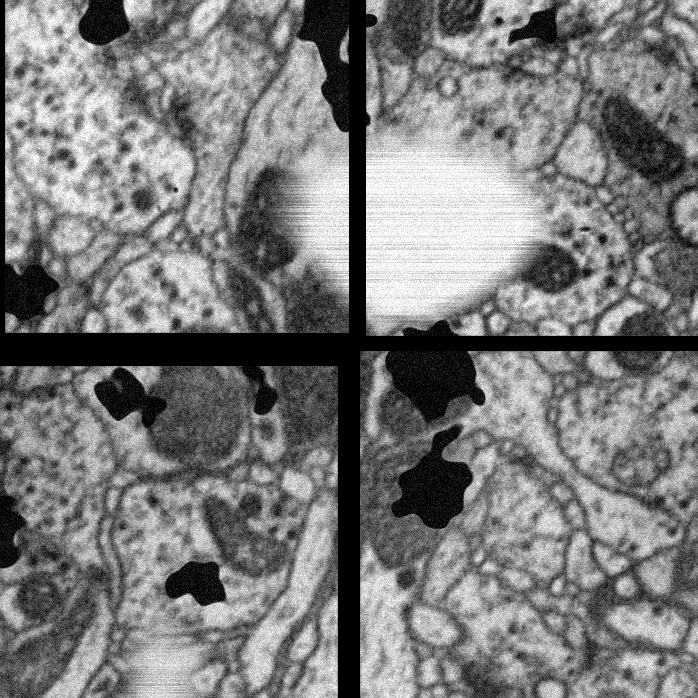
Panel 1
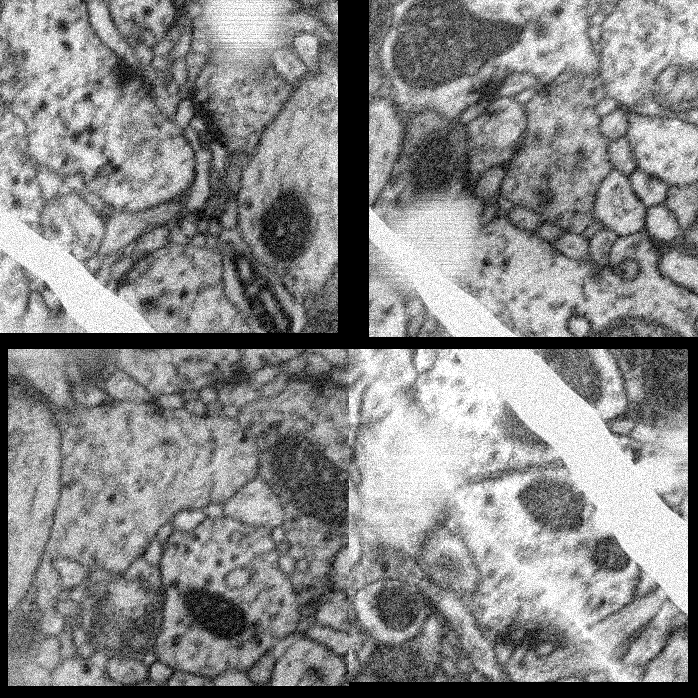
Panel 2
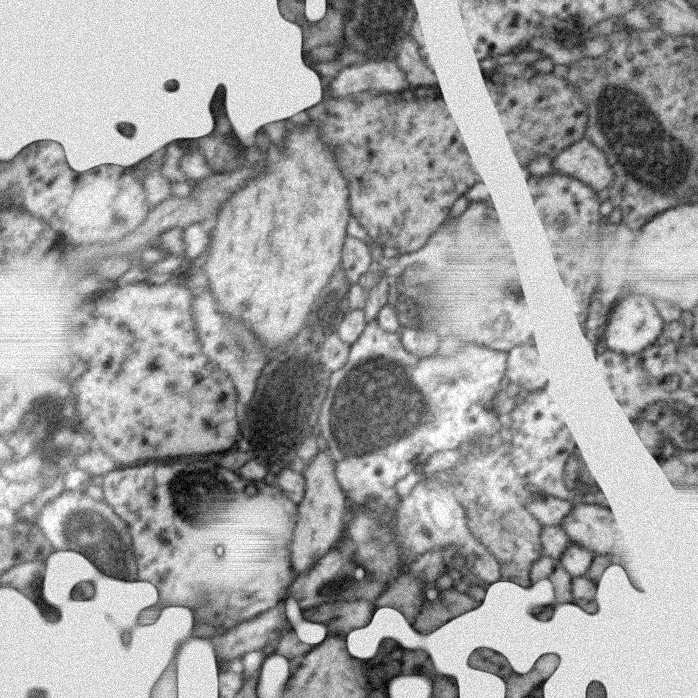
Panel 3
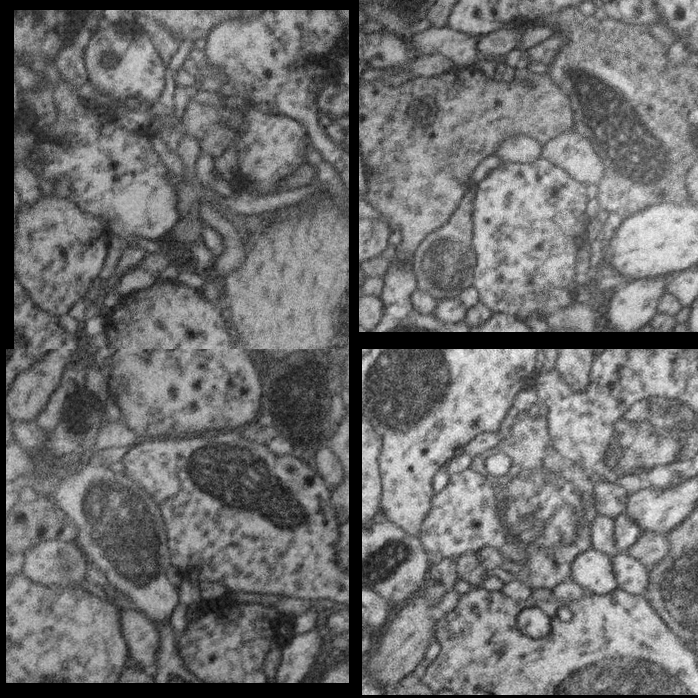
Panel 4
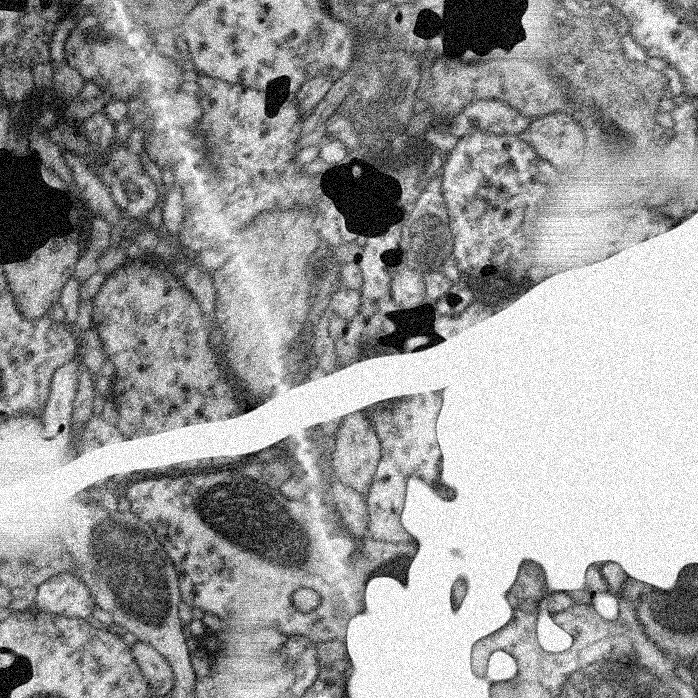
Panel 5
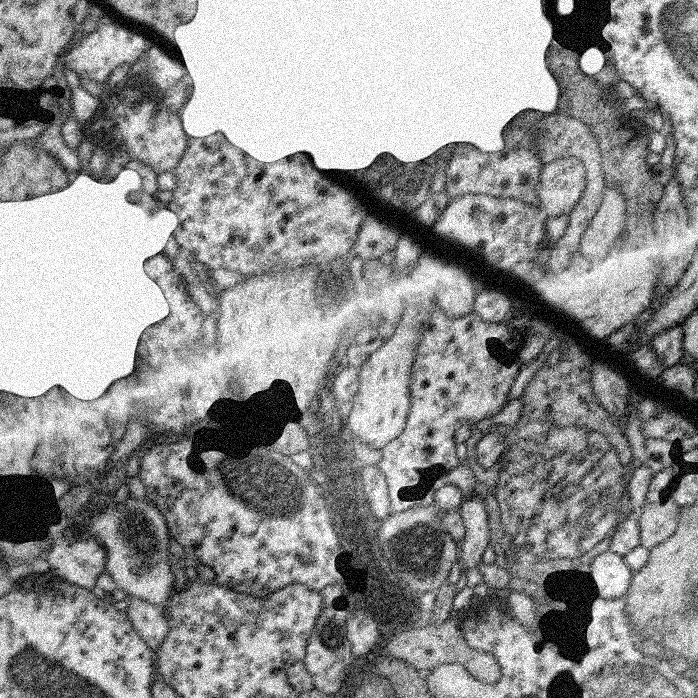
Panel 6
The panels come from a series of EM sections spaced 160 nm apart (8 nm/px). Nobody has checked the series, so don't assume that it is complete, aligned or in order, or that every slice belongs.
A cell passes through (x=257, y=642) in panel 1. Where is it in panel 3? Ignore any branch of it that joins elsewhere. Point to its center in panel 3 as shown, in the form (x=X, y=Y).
(x=322, y=511)

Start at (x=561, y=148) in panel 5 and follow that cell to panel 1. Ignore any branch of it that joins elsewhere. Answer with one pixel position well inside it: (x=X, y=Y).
(x=583, y=157)

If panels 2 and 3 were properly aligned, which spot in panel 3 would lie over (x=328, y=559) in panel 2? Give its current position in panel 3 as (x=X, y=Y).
(x=652, y=224)

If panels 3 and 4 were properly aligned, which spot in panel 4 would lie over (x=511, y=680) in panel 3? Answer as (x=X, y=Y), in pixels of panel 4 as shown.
(x=540, y=669)

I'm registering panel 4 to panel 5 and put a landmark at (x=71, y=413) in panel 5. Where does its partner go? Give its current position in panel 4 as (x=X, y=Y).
(x=77, y=399)

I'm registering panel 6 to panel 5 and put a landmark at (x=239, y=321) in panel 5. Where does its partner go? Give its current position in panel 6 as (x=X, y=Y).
(x=242, y=331)

